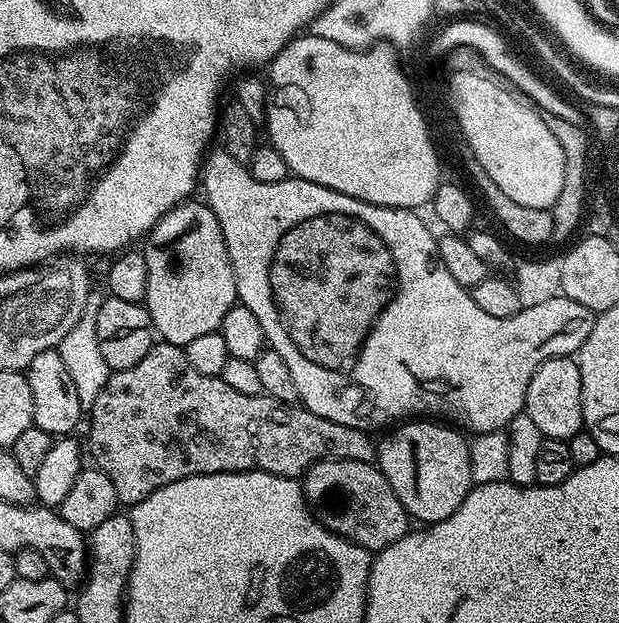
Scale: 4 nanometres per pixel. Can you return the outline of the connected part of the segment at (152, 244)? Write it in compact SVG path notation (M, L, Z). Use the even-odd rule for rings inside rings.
M189 199L162 215L146 234L142 252L148 268L143 304L148 306L153 330L171 345L181 347L190 339L217 332L238 298L226 239L207 203Z

